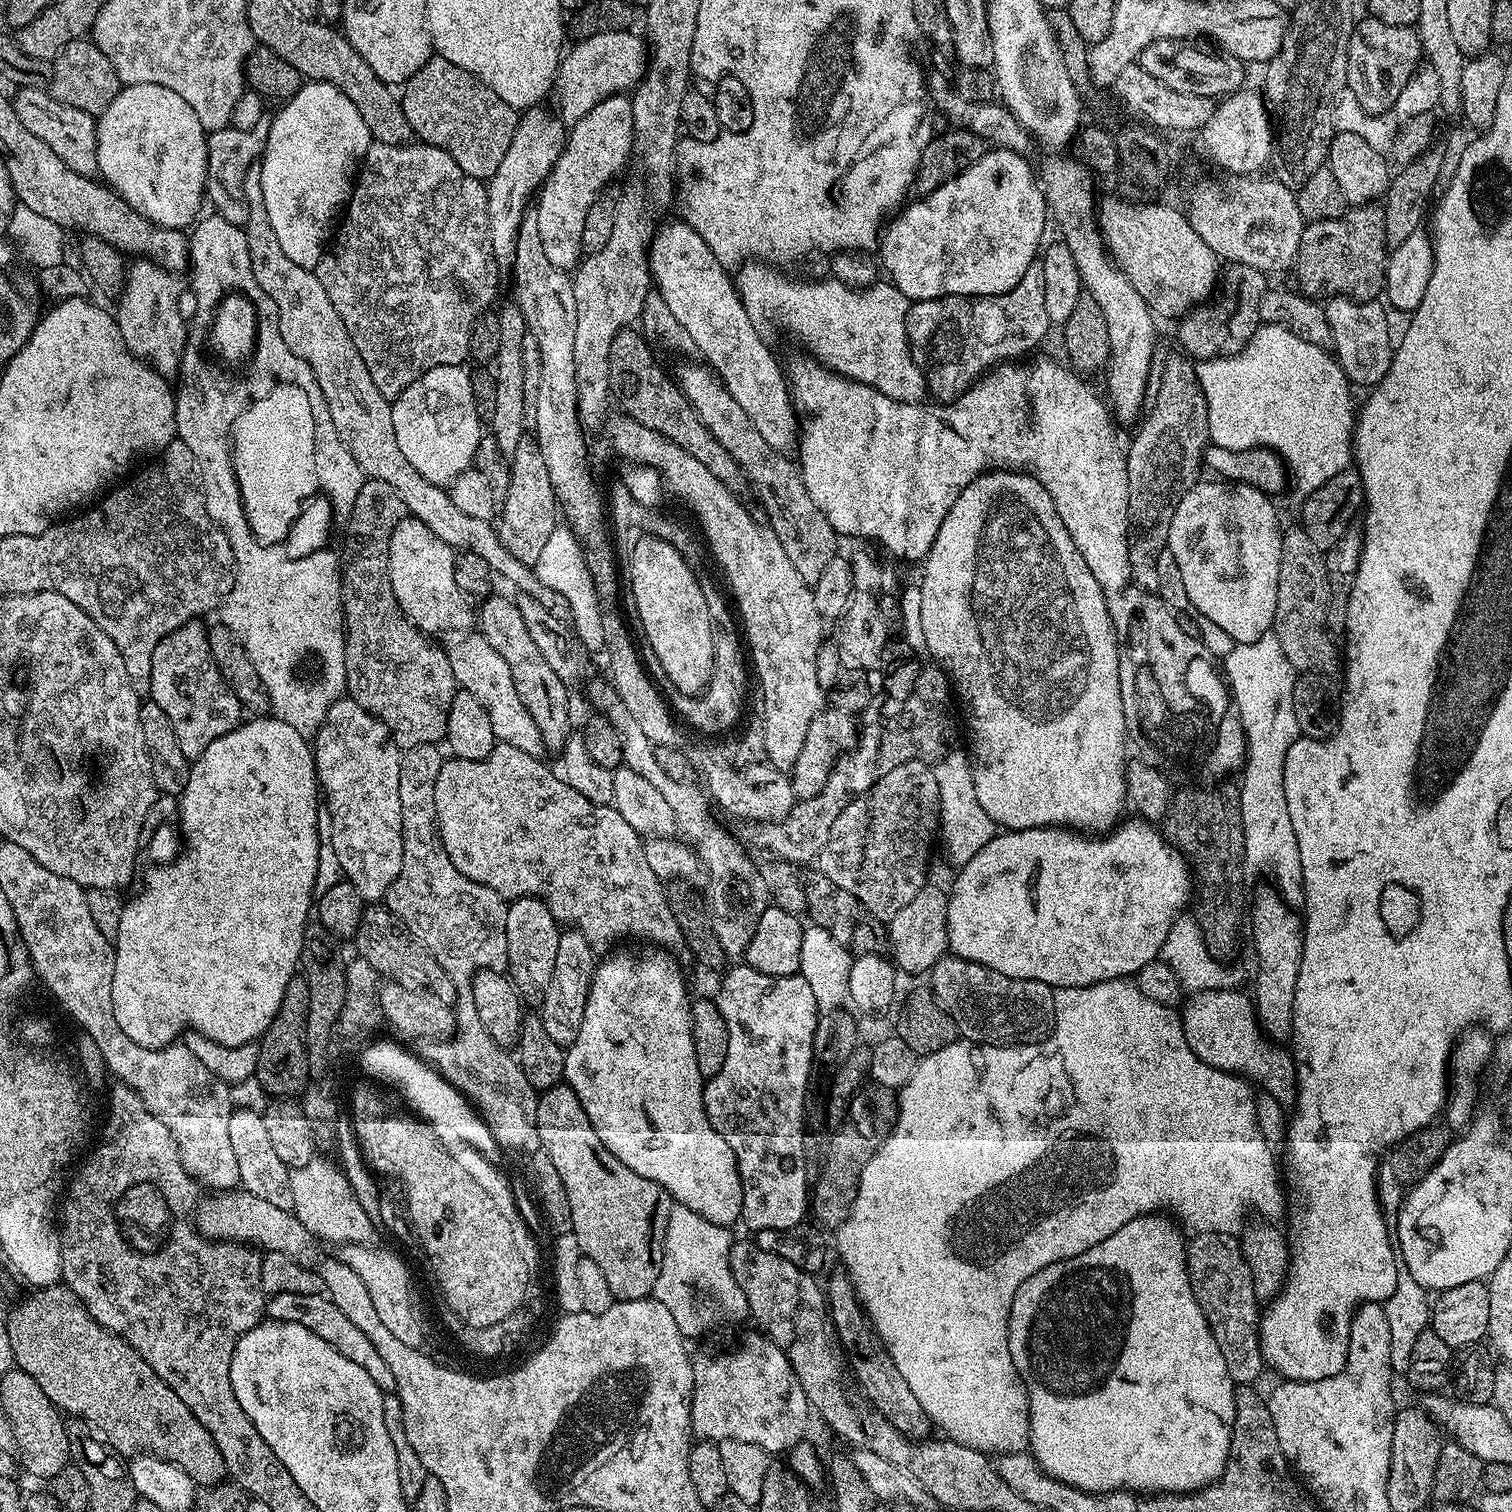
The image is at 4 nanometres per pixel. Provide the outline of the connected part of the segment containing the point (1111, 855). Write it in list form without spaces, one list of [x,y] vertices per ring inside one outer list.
[[[1143,818],[1125,819],[1117,823],[1107,834],[1085,834],[1063,826],[1054,828],[1017,828],[1001,831],[970,862],[959,865],[956,881],[948,892],[948,946],[951,955],[961,956],[975,964],[998,970],[1006,978],[1022,978],[1046,982],[1057,988],[1081,988],[1107,980],[1122,980],[1135,977],[1142,966],[1157,959],[1163,950],[1163,943],[1177,917],[1185,911],[1194,892],[1194,881],[1187,860],[1177,848],[1164,839],[1161,829]]]

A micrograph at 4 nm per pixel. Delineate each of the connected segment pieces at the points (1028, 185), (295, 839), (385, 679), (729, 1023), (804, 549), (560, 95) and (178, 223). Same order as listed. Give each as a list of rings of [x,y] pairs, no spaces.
[[[993,147],[991,150],[985,151],[984,156],[978,158],[978,162],[974,162],[966,171],[959,172],[958,175],[953,176],[952,179],[946,181],[942,186],[938,186],[938,190],[916,198],[920,200],[914,201],[909,208],[901,207],[899,209],[901,212],[893,220],[891,217],[887,221],[886,227],[883,229],[878,241],[878,260],[882,265],[883,271],[884,268],[888,271],[888,274],[886,274],[887,279],[895,284],[898,290],[911,302],[933,300],[939,296],[997,296],[1014,286],[1018,286],[1022,274],[1026,274],[1026,270],[1031,264],[1037,263],[1038,253],[1042,248],[1040,239],[1044,236],[1044,219],[1049,219],[1050,216],[1048,205],[1044,202],[1044,189],[1037,173],[1035,171],[1032,173],[1028,160],[1029,157],[1027,155],[1012,152],[1010,148]]]
[[[245,719],[234,730],[230,730],[230,734],[222,734],[222,738],[210,742],[210,746],[206,746],[203,754],[189,767],[188,781],[178,797],[179,820],[178,832],[182,837],[182,851],[172,863],[149,867],[149,872],[144,876],[144,889],[132,901],[129,899],[125,903],[122,922],[118,922],[112,979],[114,1022],[118,1022],[118,1030],[122,1030],[122,1034],[126,1034],[130,1042],[138,1042],[138,1046],[147,1048],[165,1048],[185,1030],[201,1032],[206,1038],[231,1048],[259,1041],[270,1022],[274,1022],[274,1014],[278,1014],[278,1006],[282,1002],[282,994],[286,994],[290,978],[297,975],[304,928],[310,922],[314,897],[318,892],[316,875],[320,872],[322,793],[316,778],[313,745],[300,733],[299,727],[288,720]]]
[[[365,479],[352,511],[346,517],[348,529],[344,532],[344,552],[339,553],[342,565],[340,595],[344,597],[344,661],[346,662],[347,695],[370,714],[377,716],[390,730],[392,741],[407,750],[423,744],[439,745],[446,737],[446,722],[450,702],[456,697],[458,685],[454,670],[450,670],[447,651],[425,636],[404,617],[404,611],[394,598],[388,577],[390,534],[394,526],[405,519],[406,509],[398,490],[390,482]]]
[[[746,963],[737,964],[737,968],[729,967],[723,973],[724,981],[714,993],[718,1010],[722,1010],[722,1018],[726,1018],[726,1030],[730,1030],[730,1046],[726,1050],[722,1070],[707,1077],[704,1109],[714,1130],[718,1130],[718,1134],[726,1138],[726,1146],[734,1150],[740,1175],[740,1216],[749,1233],[766,1230],[782,1232],[801,1223],[805,1219],[804,1212],[806,1216],[810,1208],[810,1183],[807,1180],[807,1164],[803,1160],[804,1099],[811,1076],[818,1009],[814,990],[810,990],[810,982],[806,982],[804,976],[771,976],[754,970]]]
[[[699,363],[682,365],[674,372],[675,379],[710,434],[714,434],[718,443],[746,469],[747,479],[756,487],[756,492],[764,503],[767,523],[774,530],[778,542],[782,542],[786,558],[794,562],[794,570],[802,574],[805,584],[816,584],[826,562],[830,562],[838,554],[838,534],[830,526],[830,522],[826,522],[826,514],[822,514],[822,510],[814,506],[814,498],[810,498],[806,490],[799,467],[793,461],[791,464],[787,455],[769,446],[766,438],[762,438],[762,434],[754,430],[750,418],[746,418],[746,410],[742,410],[742,406],[734,402],[724,381],[707,363]]]
[[[629,29],[599,32],[576,40],[574,46],[565,51],[556,68],[552,89],[563,125],[576,124],[604,98],[627,93],[640,83],[647,68],[648,46],[641,35],[634,33]]]
[[[129,84],[121,87],[120,92],[106,107],[95,117],[96,122],[96,167],[103,183],[129,203],[134,210],[138,210],[140,216],[145,216],[150,222],[161,224],[163,228],[187,229],[197,219],[196,211],[206,200],[206,185],[208,183],[208,138],[202,122],[194,115],[194,110],[180,95],[174,94],[174,90],[166,90],[161,84]]]

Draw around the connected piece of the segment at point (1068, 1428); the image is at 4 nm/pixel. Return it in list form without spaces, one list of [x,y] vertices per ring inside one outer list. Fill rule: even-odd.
[[[1167,1215],[1139,1216],[1126,1222],[1122,1230],[1114,1230],[1114,1234],[1106,1238],[1106,1242],[1098,1242],[1098,1246],[1090,1246],[1086,1254],[1078,1254],[1074,1258],[1066,1258],[1062,1262],[1054,1262],[1038,1270],[1038,1274],[1026,1278],[1018,1294],[1014,1294],[1008,1319],[1008,1345],[1010,1358],[1014,1358],[1014,1366],[1018,1370],[1020,1380],[1026,1386],[1028,1395],[1028,1417],[1030,1418],[1028,1448],[1032,1457],[1040,1463],[1040,1469],[1055,1480],[1066,1482],[1089,1494],[1125,1490],[1131,1490],[1136,1494],[1169,1492],[1183,1494],[1196,1492],[1207,1484],[1213,1484],[1224,1473],[1234,1426],[1236,1409],[1234,1394],[1237,1385],[1232,1383],[1230,1374],[1226,1371],[1222,1350],[1218,1350],[1218,1342],[1214,1342],[1214,1334],[1210,1334],[1206,1314],[1202,1314],[1202,1306],[1198,1306],[1194,1298],[1194,1290],[1190,1286],[1188,1277],[1186,1240],[1185,1237],[1180,1237],[1179,1231],[1181,1232],[1181,1229]]]

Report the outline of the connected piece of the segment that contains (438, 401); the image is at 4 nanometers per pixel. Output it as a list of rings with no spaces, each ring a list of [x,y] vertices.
[[[459,364],[433,366],[391,401],[398,447],[406,462],[431,484],[451,485],[473,467],[476,459],[482,423],[475,413],[471,375],[466,369]]]

